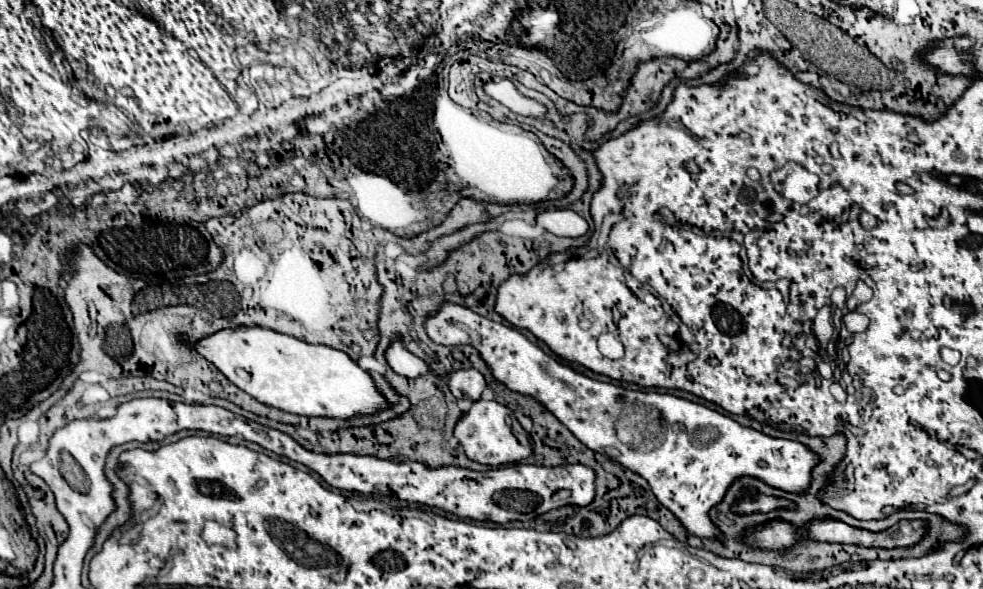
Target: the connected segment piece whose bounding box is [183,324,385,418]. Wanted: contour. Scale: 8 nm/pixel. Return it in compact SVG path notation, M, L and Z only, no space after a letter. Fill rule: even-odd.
M245 324L221 328L197 342L183 342L221 370L237 388L245 390L255 400L285 412L353 418L357 414L375 414L385 408L385 398L377 392L373 378L345 352L329 346L315 346L271 328Z

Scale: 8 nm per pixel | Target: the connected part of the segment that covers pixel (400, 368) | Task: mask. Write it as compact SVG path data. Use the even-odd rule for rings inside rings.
M393 338L385 350L385 360L393 372L401 376L413 376L413 354L405 348L403 338Z

